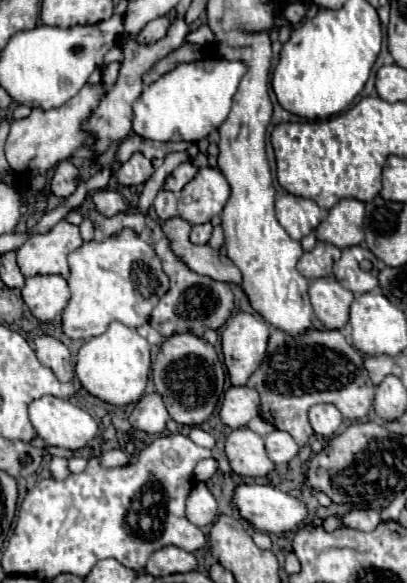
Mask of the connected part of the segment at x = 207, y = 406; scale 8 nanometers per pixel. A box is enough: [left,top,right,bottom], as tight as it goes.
[153,332,223,426]

